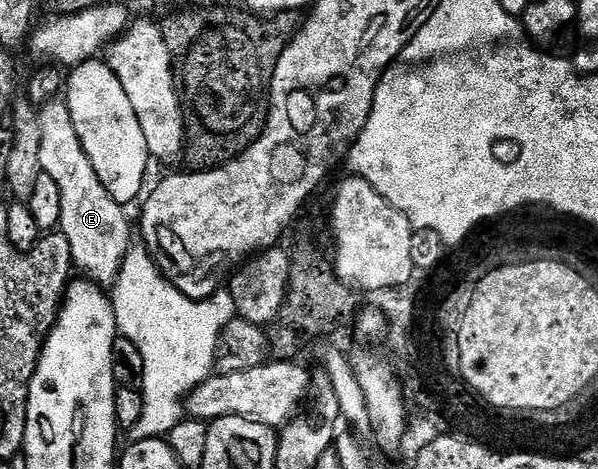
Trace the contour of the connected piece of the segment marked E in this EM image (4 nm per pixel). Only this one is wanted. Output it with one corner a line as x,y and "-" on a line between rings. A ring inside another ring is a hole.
61,100
48,102
40,107
39,115
42,126
42,143
39,146
41,172
55,180
63,199
59,230
67,236
67,244
71,244
73,265
98,286
112,287
121,274
121,265
134,241
129,218
125,215
126,207
113,199
107,188
103,188
79,140
79,132
75,132
75,120
71,120
68,105

